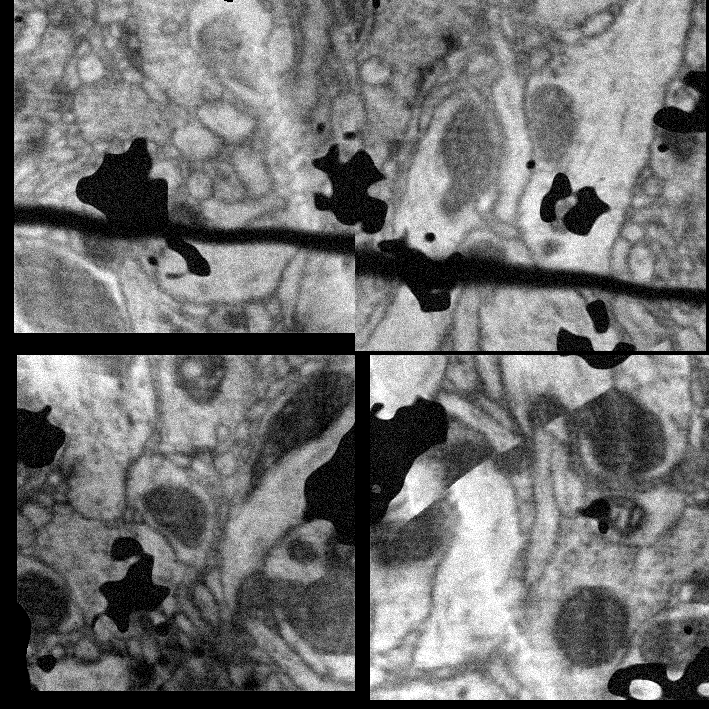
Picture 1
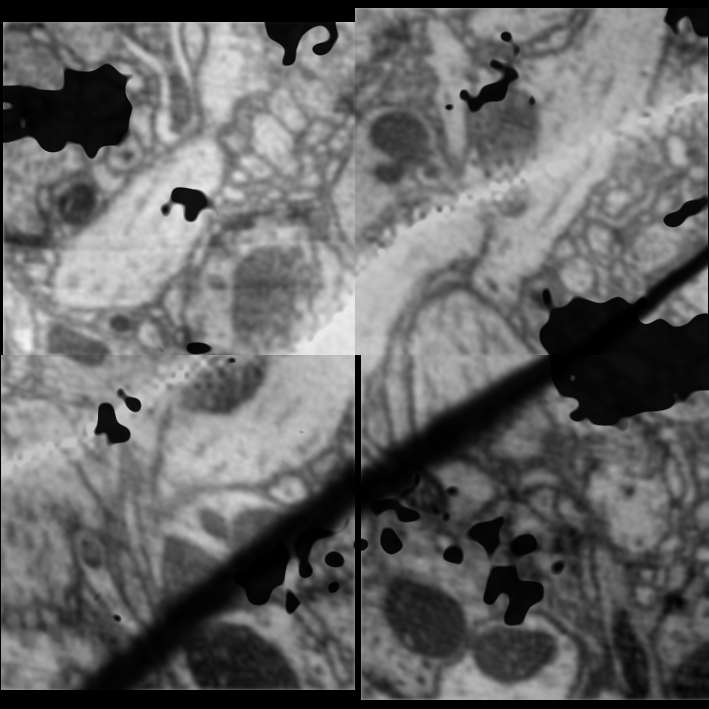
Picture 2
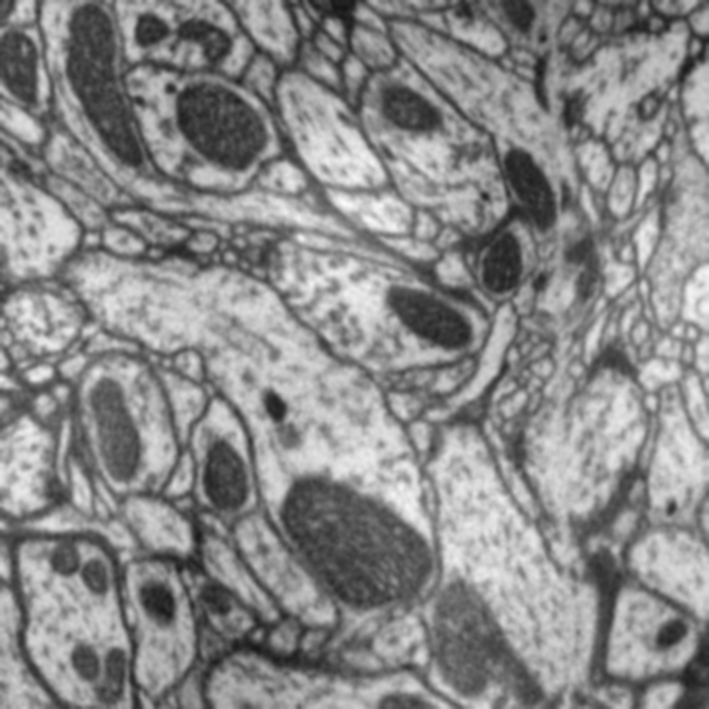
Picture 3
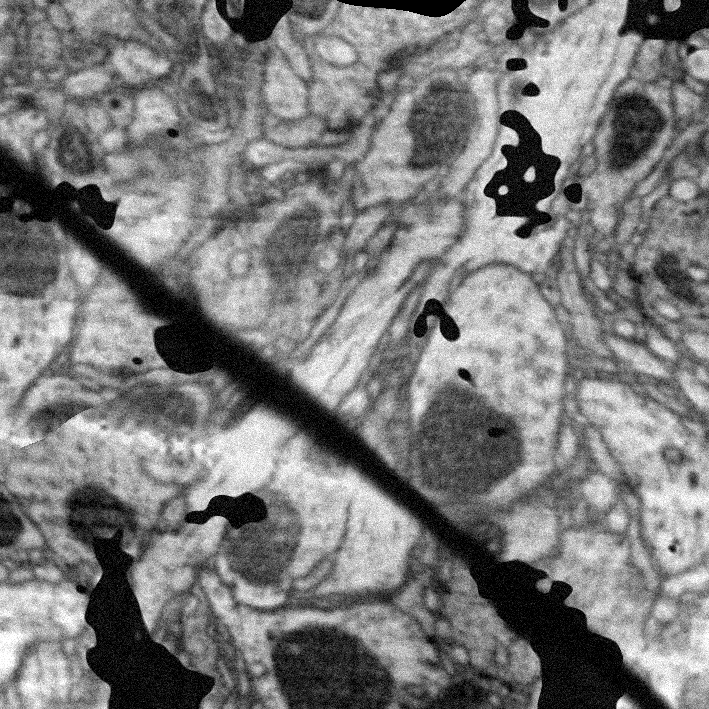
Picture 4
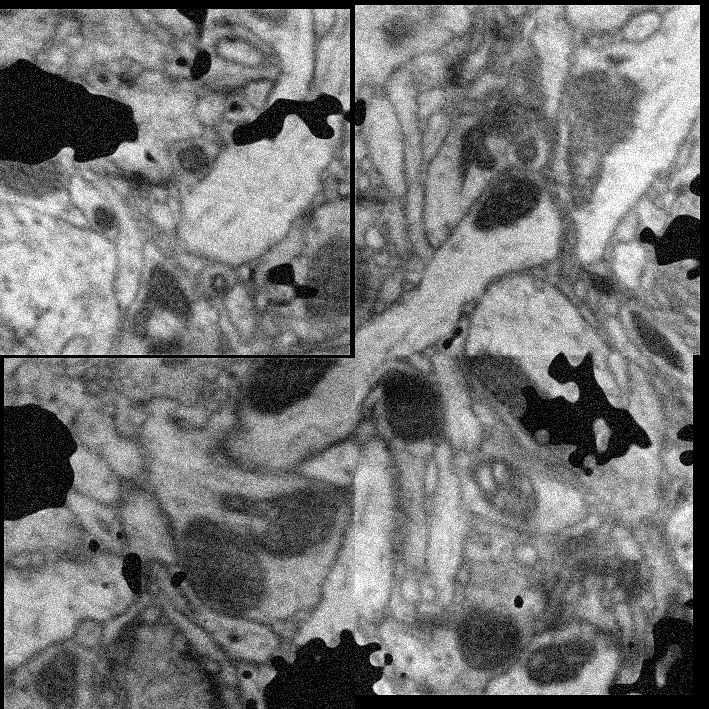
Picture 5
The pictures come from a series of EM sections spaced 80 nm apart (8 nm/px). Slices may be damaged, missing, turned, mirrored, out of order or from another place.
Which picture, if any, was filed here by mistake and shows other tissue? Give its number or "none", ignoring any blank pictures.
3

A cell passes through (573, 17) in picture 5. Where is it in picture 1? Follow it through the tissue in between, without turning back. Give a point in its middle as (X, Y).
(566, 6)

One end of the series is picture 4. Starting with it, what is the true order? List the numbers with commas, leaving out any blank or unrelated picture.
4, 1, 2, 5

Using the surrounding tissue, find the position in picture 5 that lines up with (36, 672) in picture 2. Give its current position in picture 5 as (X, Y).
(45, 612)

